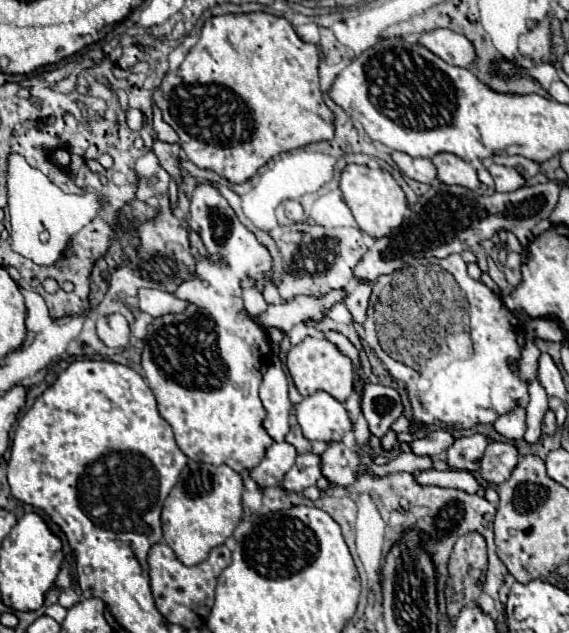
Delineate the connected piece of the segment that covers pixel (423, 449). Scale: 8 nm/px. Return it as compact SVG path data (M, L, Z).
M436 429L436 431L430 431L430 435L426 439L412 441L410 447L412 447L412 453L416 453L416 455L434 457L434 455L446 451L452 443L454 443L452 433L448 433L446 429Z

